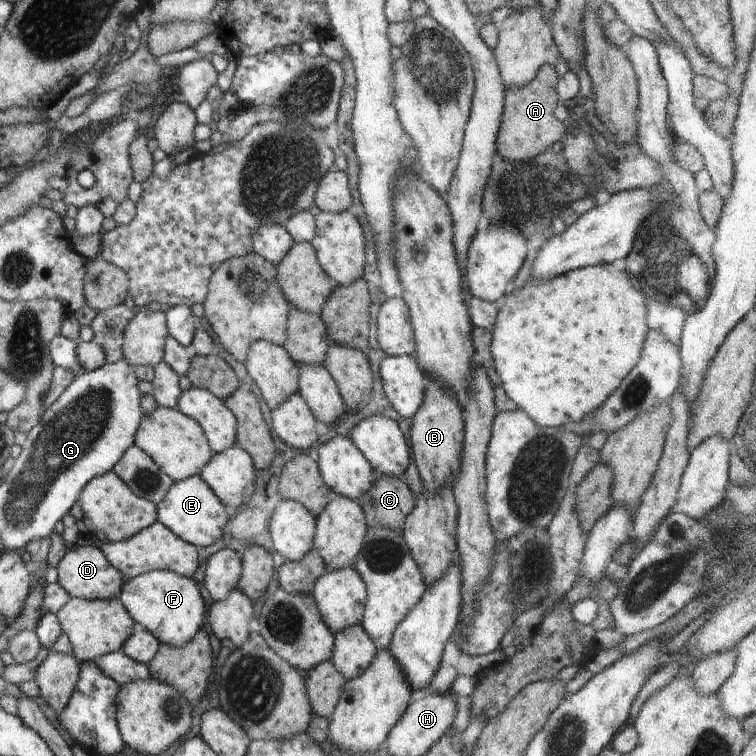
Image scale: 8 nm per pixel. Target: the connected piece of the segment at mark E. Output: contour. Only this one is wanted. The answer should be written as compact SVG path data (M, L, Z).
M201 475L173 482L168 494L160 500L160 504L157 504L158 522L184 542L200 548L212 546L216 540L220 540L230 515L231 512L220 502L206 481L202 480Z

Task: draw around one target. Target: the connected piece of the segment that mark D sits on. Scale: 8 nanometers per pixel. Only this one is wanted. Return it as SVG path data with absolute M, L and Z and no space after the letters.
M76 545L70 552L65 552L57 568L57 582L72 598L106 600L120 598L122 594L124 580L121 572L108 562L104 553L97 547Z

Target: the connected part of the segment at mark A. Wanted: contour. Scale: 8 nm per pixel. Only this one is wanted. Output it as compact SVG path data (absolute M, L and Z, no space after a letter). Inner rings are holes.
M544 63L530 82L520 88L506 89L497 136L497 153L504 160L528 162L550 149L555 142L562 141L568 133L571 127L569 122L558 119L556 114L561 103L555 89L558 79L554 67Z

